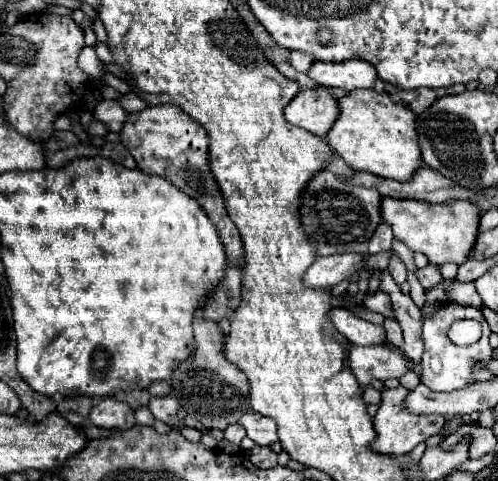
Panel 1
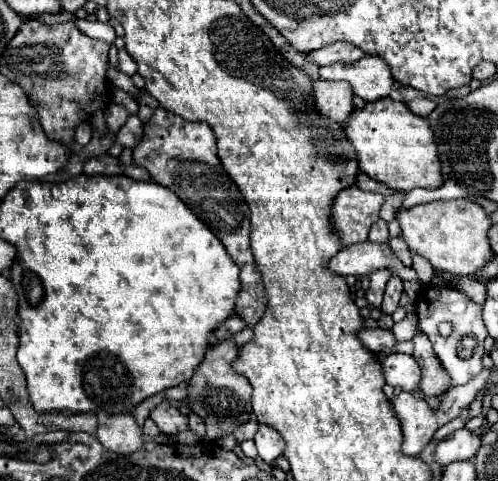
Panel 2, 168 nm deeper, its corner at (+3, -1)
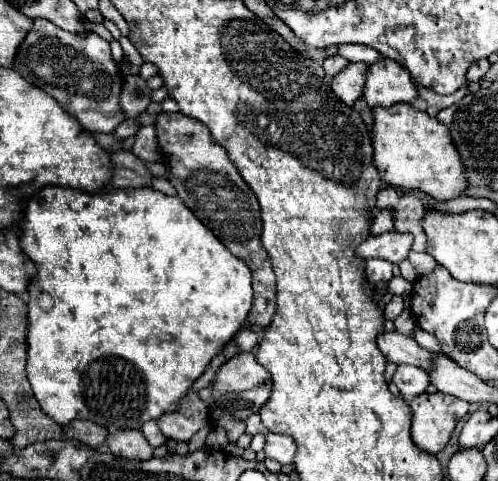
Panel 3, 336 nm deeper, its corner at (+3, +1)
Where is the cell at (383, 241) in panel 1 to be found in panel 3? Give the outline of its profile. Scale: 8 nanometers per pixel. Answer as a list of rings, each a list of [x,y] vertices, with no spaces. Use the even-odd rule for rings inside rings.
[[[380,210],[380,212],[376,214],[376,218],[372,220],[370,234],[378,236],[378,234],[384,234],[384,232],[392,232],[392,230],[394,230],[394,220],[392,220],[390,210]]]

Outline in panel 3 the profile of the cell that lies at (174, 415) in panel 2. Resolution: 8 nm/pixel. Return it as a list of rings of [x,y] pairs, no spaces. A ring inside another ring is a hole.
[[[190,392],[180,400],[176,410],[162,414],[156,422],[166,438],[190,440],[192,434],[208,424],[208,408],[196,392]]]

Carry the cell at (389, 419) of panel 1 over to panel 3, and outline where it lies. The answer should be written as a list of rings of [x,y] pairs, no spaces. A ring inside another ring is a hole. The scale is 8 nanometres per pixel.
[[[424,392],[412,398],[410,408],[414,444],[424,452],[436,454],[448,444],[456,422],[468,414],[470,404],[440,392]]]

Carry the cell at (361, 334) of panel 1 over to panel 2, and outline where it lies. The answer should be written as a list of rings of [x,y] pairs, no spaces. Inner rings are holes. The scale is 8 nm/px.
[[[366,328],[360,334],[362,344],[368,346],[368,350],[378,352],[382,356],[390,356],[390,354],[412,354],[412,342],[396,342],[392,330],[386,328]]]

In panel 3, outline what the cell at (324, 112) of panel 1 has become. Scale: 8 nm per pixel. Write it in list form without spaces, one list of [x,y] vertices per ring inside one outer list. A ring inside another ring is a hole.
[[[348,64],[338,76],[332,78],[330,88],[346,106],[354,106],[354,102],[362,96],[366,70],[368,64]]]

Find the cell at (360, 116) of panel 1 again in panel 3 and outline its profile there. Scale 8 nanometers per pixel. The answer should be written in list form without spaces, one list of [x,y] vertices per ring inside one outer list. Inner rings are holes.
[[[396,104],[392,108],[378,106],[372,110],[372,116],[374,166],[380,172],[384,184],[420,190],[436,200],[456,198],[468,188],[462,160],[452,144],[450,130],[442,122],[422,110],[414,110],[410,104]]]

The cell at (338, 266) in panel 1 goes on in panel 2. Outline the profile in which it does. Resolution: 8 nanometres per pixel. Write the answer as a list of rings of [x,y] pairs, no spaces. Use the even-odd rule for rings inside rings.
[[[360,242],[358,246],[346,246],[330,260],[330,270],[342,276],[348,274],[372,274],[374,270],[392,270],[402,280],[418,280],[412,268],[406,268],[388,244]]]

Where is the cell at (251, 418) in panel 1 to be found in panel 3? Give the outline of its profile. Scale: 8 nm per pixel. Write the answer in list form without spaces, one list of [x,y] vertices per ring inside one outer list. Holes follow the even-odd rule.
[[[266,434],[266,446],[264,446],[266,458],[272,458],[280,464],[292,464],[294,452],[296,452],[296,444],[290,436],[282,436],[282,434]]]

